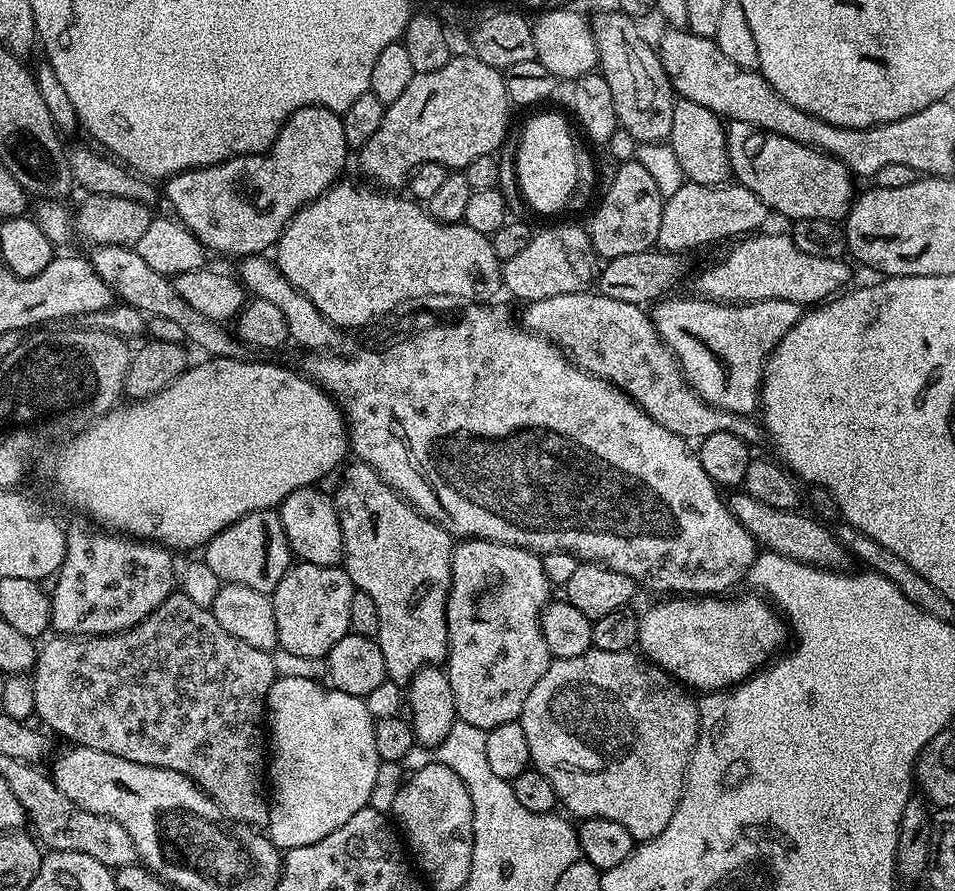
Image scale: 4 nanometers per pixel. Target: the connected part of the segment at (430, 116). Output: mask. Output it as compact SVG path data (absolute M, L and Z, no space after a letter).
M475 54L467 55L453 55L442 70L415 73L410 78L410 86L406 86L401 96L385 107L382 126L378 126L370 142L358 150L360 168L373 185L384 190L400 190L407 185L412 171L420 164L438 160L449 170L462 170L474 162L474 158L499 153L500 143L508 132L510 109L504 77L501 69L486 66L486 62L479 60Z

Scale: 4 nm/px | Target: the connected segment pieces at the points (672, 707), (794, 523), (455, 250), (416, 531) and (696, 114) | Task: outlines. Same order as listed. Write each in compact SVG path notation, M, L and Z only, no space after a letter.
M591 647L587 652L578 654L578 658L553 659L552 663L548 665L546 674L542 674L542 678L538 678L538 682L534 685L534 690L530 690L530 694L526 698L526 706L522 706L522 714L518 721L526 734L526 742L530 745L531 767L546 774L546 778L550 778L550 786L554 786L557 801L563 807L565 804L573 812L573 814L571 813L573 817L585 820L590 818L616 820L622 826L626 826L626 830L630 830L633 841L652 840L658 834L662 834L662 830L666 830L666 826L670 826L670 818L674 818L674 810L678 806L681 796L684 795L688 759L692 757L696 739L700 737L700 710L697 701L694 696L692 700L691 695L693 696L693 693L679 680L673 680L658 665L632 650L611 652Z
M736 490L727 497L728 509L746 526L746 530L756 539L761 549L777 552L780 556L790 558L794 562L809 564L815 568L831 568L840 570L845 567L846 551L831 527L825 526L811 514L803 516L800 510L789 510L778 506L766 506L766 502L758 502L751 494Z
M344 183L333 184L323 196L311 200L284 227L283 234L274 245L277 270L337 329L360 328L394 311L399 304L408 304L423 296L465 300L465 305L471 306L491 301L495 297L492 295L501 291L502 262L494 254L489 237L478 234L478 230L470 230L470 226L463 222L438 222L417 201L403 195L389 194L367 183Z
M359 462L350 464L343 469L343 472L345 471L344 481L341 482L340 489L334 492L336 513L338 514L338 522L342 526L342 538L344 539L344 562L342 567L352 580L352 587L355 591L365 592L370 594L370 598L374 598L374 606L378 606L378 634L374 639L382 650L382 662L386 662L387 679L404 686L407 685L412 675L418 670L429 666L440 666L447 661L448 623L446 622L446 610L448 609L448 591L452 585L452 549L454 547L454 538L445 528L438 526L433 520L427 520L414 505L409 504L404 497L399 496L371 466Z
M683 98L677 99L674 106L674 122L670 126L667 143L672 145L674 158L678 158L678 166L682 166L685 177L691 183L717 186L729 183L732 167L724 137L725 131L725 121L716 113L706 110L706 106L698 106L698 102Z

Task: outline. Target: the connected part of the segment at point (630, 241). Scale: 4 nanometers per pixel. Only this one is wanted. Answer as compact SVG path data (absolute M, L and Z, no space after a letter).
M637 160L619 163L614 182L603 189L604 197L595 205L596 213L586 224L588 237L597 257L605 261L622 258L622 254L638 254L656 248L658 230L662 226L665 196L658 190L654 177Z

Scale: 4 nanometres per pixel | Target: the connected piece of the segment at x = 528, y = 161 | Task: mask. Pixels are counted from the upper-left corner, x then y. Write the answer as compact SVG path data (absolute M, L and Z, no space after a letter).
M540 112L524 124L520 145L516 148L516 184L524 200L536 212L548 216L569 207L576 189L578 162L574 162L577 137L572 137L573 125L556 112Z

